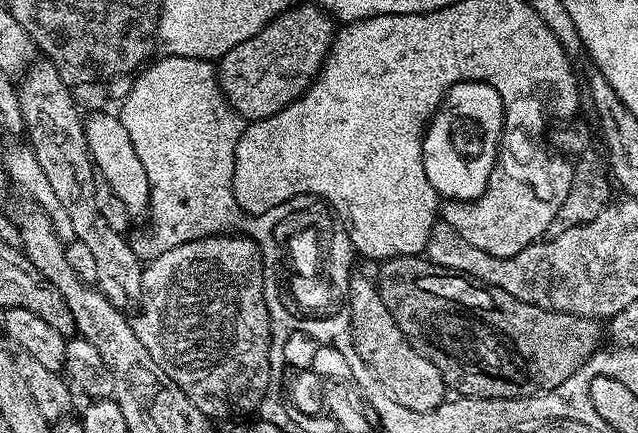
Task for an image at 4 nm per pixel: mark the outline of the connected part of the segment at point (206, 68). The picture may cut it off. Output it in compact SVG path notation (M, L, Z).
M172 54L159 56L146 68L140 69L137 77L132 81L129 93L122 98L120 106L123 107L117 110L117 117L125 132L129 132L129 140L133 140L133 144L137 146L137 160L145 164L145 176L149 178L151 185L151 234L143 234L133 242L138 258L150 260L161 252L169 252L169 248L174 246L234 231L231 229L241 219L241 211L233 192L234 161L199 162L199 154L191 146L233 148L243 135L245 122L224 96L214 61Z

